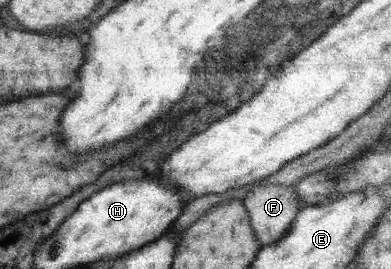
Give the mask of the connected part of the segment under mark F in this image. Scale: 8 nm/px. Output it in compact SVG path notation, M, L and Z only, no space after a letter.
M284 184L258 186L244 196L243 204L261 247L279 241L302 209L298 194Z

